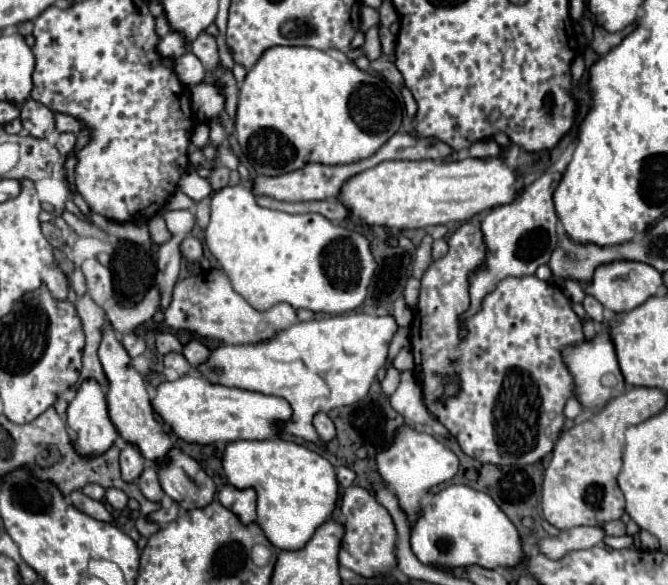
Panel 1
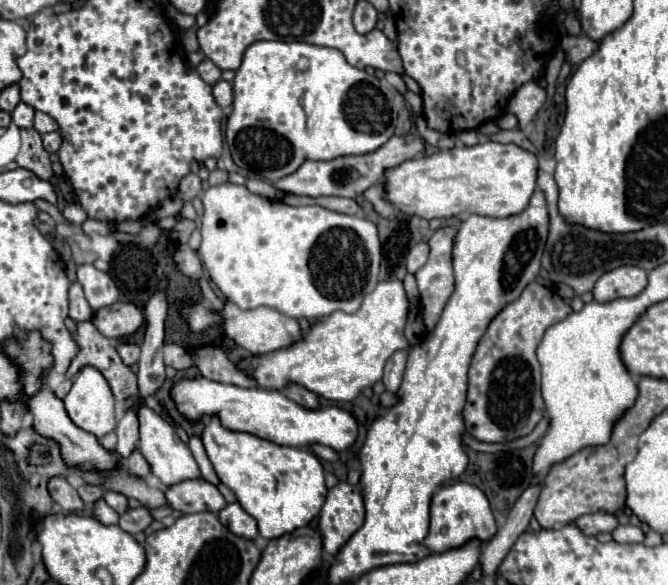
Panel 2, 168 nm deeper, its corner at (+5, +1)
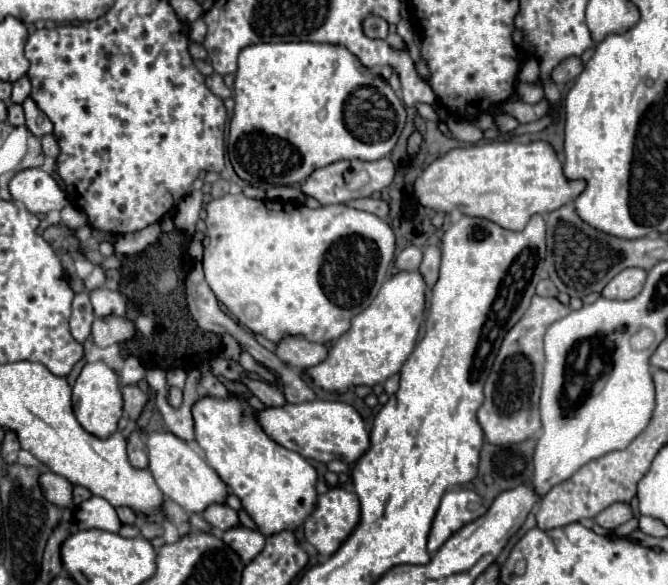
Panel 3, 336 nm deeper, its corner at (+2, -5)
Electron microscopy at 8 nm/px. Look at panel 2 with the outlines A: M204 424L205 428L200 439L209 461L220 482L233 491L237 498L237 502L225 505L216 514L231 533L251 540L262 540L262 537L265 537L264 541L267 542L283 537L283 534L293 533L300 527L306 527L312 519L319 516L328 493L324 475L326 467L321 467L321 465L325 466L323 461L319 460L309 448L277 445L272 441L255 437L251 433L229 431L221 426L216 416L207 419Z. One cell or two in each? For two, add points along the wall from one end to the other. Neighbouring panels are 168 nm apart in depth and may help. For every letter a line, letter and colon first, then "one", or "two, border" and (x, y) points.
A: two, border (237, 502), (256, 522), (259, 538)

